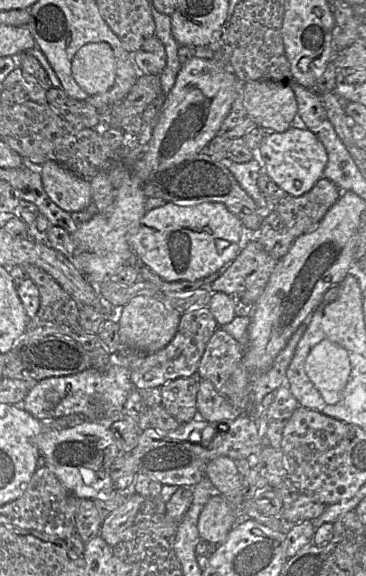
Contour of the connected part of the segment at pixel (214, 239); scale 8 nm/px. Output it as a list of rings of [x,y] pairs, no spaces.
[[[166,202],[145,212],[129,245],[138,264],[148,267],[162,279],[195,281],[231,263],[254,236],[255,233],[247,230],[223,203],[179,206]]]

